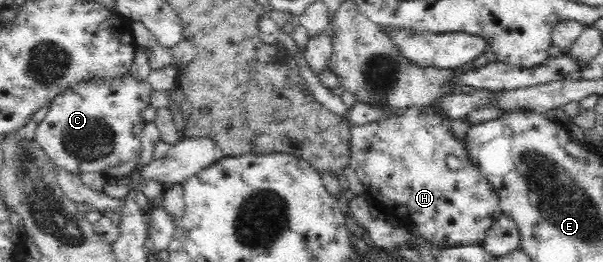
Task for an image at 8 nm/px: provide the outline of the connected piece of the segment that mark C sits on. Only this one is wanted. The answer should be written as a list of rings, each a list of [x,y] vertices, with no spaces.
[[[130,72],[118,79],[74,83],[48,104],[49,112],[38,123],[34,140],[54,165],[75,175],[100,172],[106,180],[112,177],[106,175],[108,168],[139,157],[139,139],[146,125],[142,110],[152,104],[153,92],[148,80],[138,82]]]

